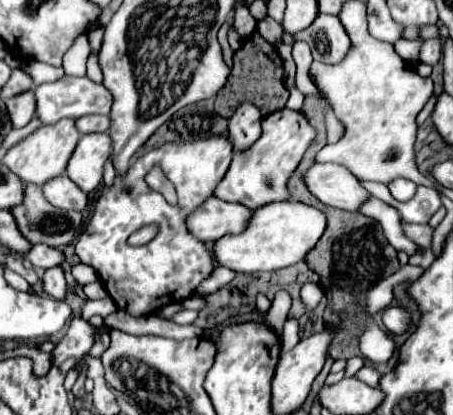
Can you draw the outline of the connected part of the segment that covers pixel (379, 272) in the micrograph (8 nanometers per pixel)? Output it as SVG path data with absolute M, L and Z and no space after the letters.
M317 89L317 95L307 95L303 103L303 115L311 121L311 125L317 129L317 139L306 151L299 167L289 181L289 192L292 200L303 202L307 205L321 209L327 215L327 229L323 237L319 239L319 245L307 253L305 263L311 271L319 275L319 285L327 297L327 307L323 313L325 323L337 325L335 341L331 343L331 357L337 359L349 359L353 355L361 355L359 351L359 337L363 333L363 321L365 321L365 307L367 307L367 293L373 289L379 281L393 275L401 269L397 261L397 251L387 243L383 237L383 229L375 219L367 219L361 213L349 213L343 209L327 207L321 204L306 188L304 178L308 169L314 164L315 155L327 145L327 127L325 127L325 109L331 109L331 103L325 99L325 95Z

